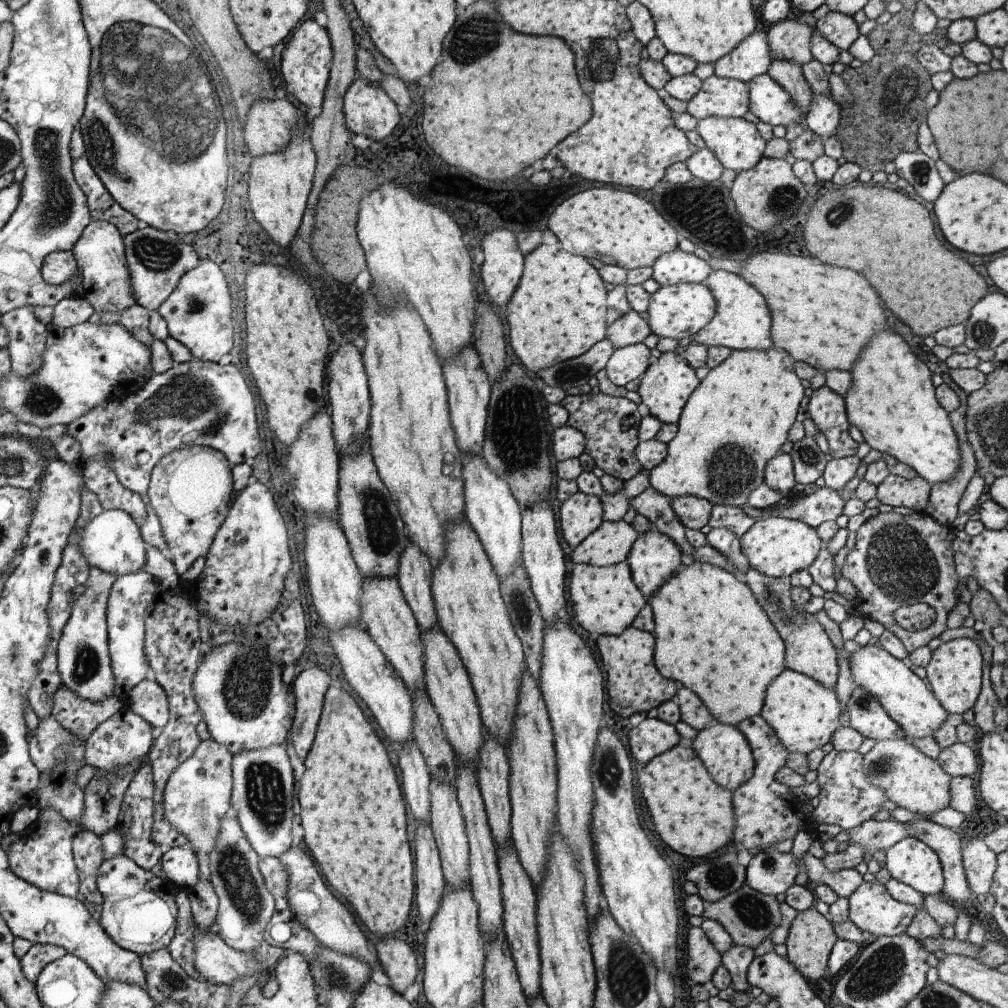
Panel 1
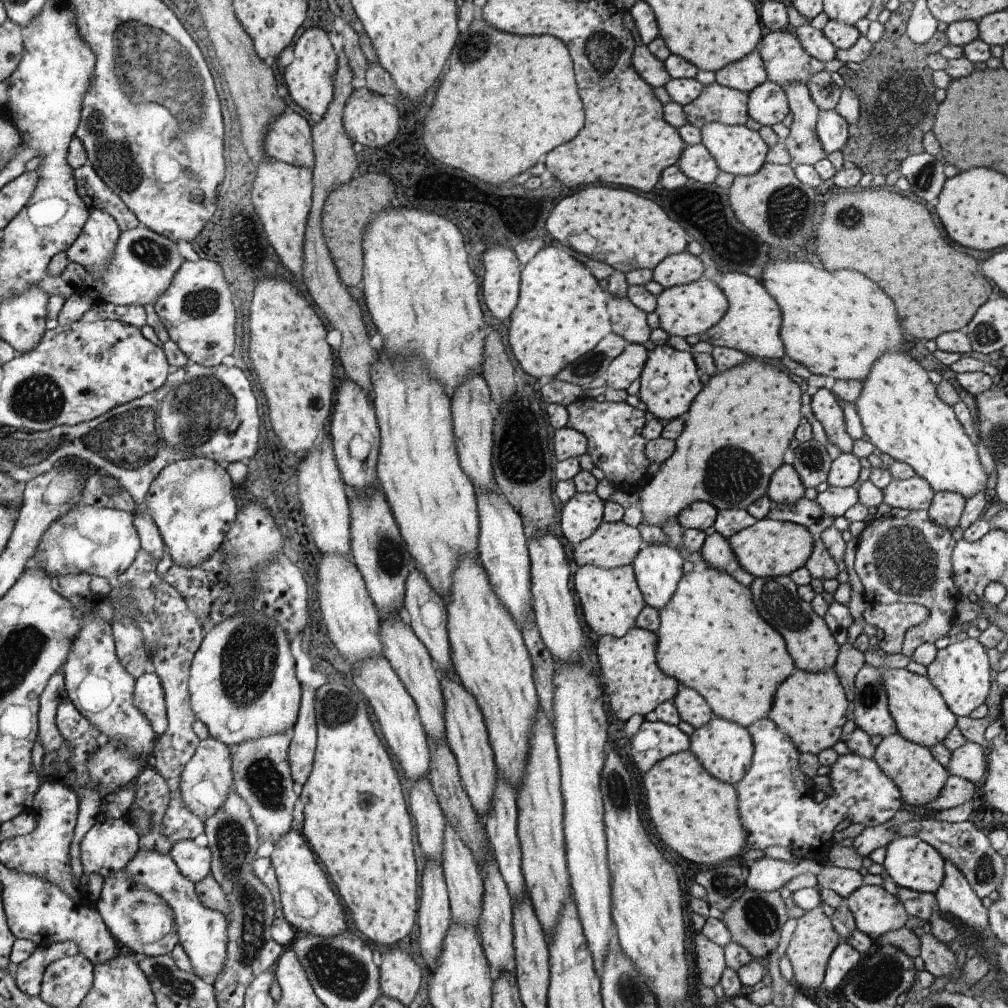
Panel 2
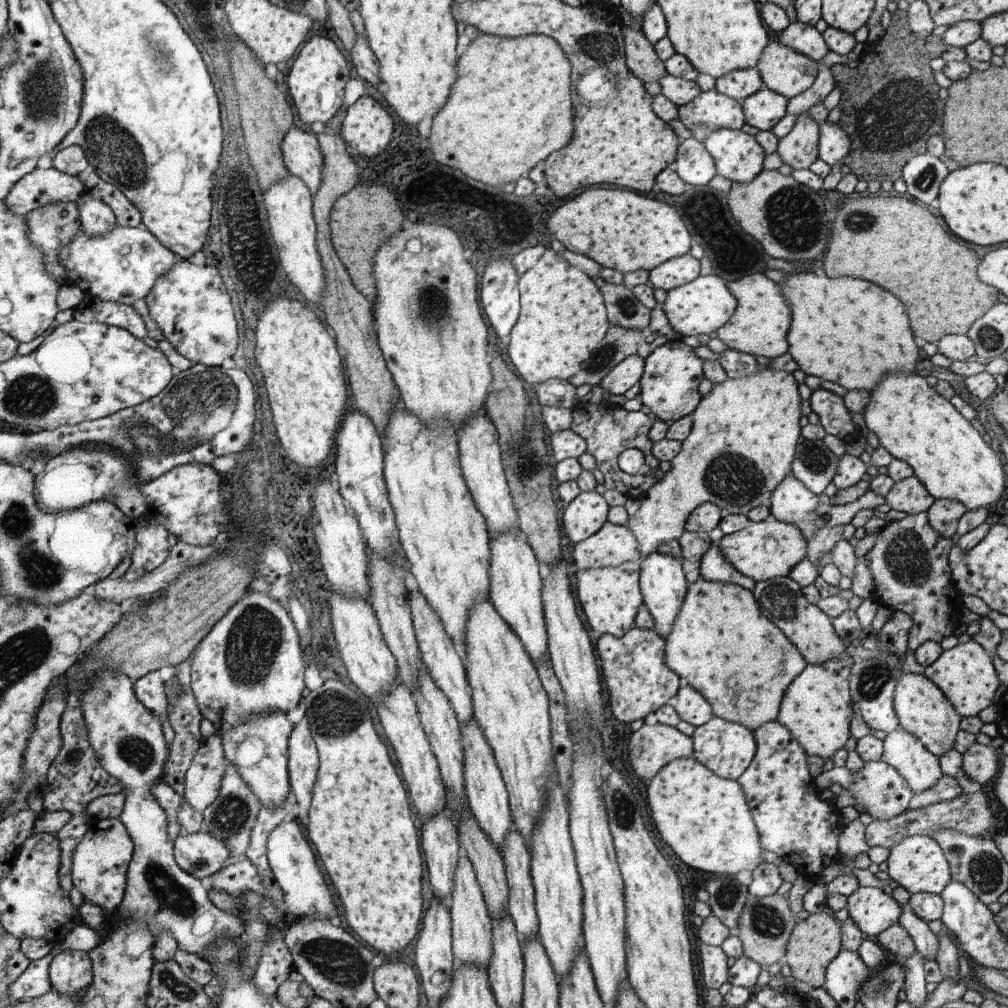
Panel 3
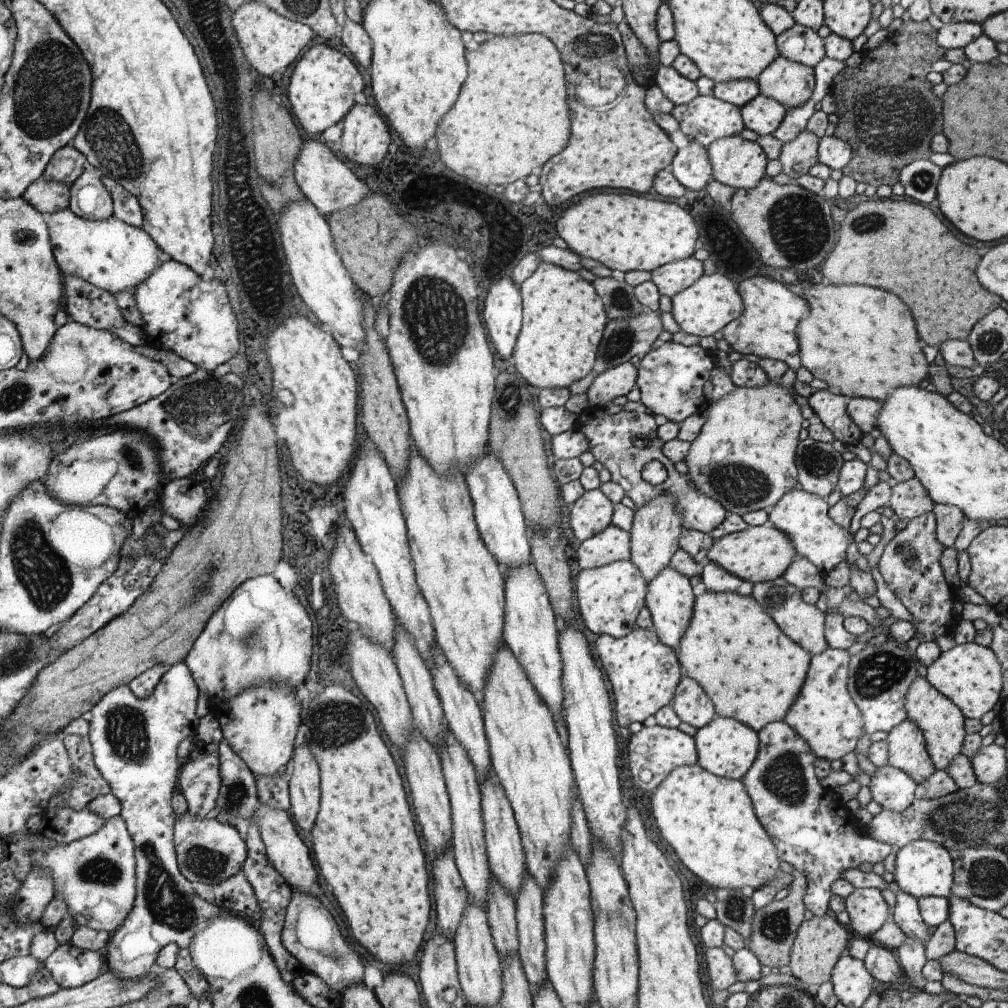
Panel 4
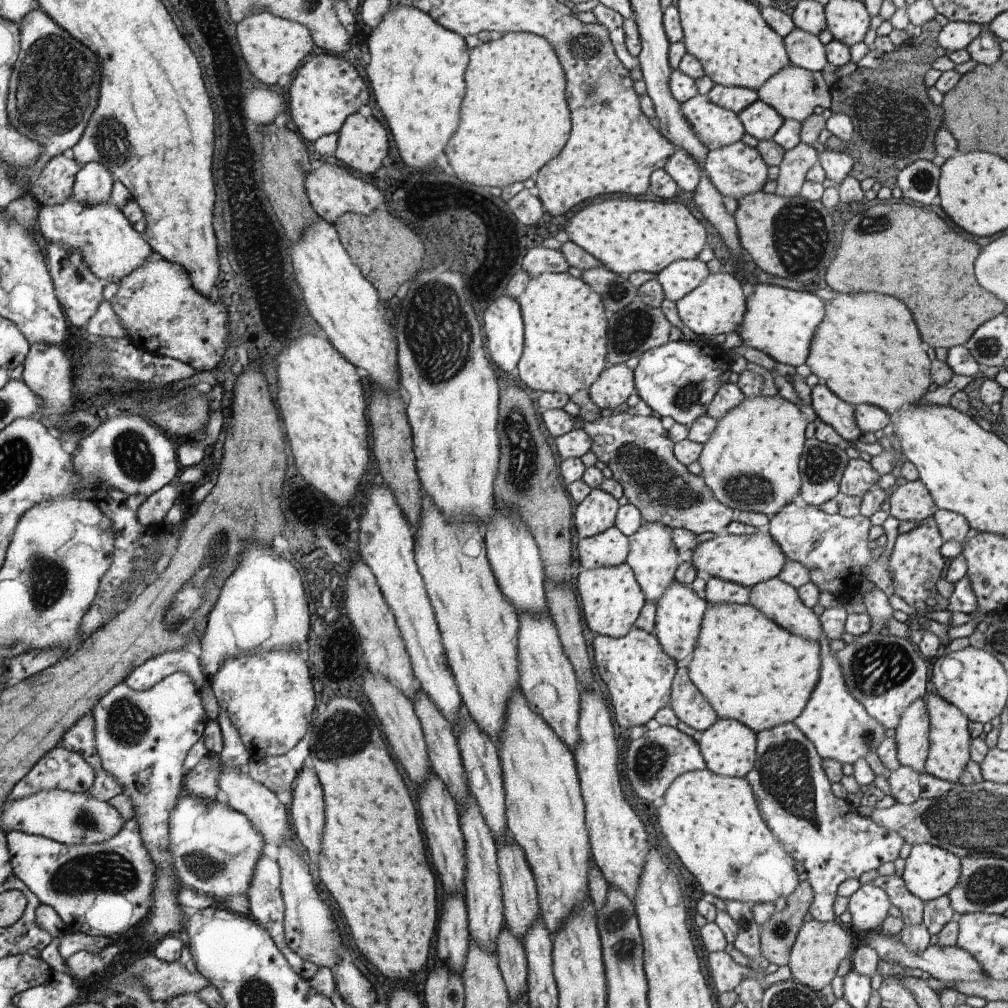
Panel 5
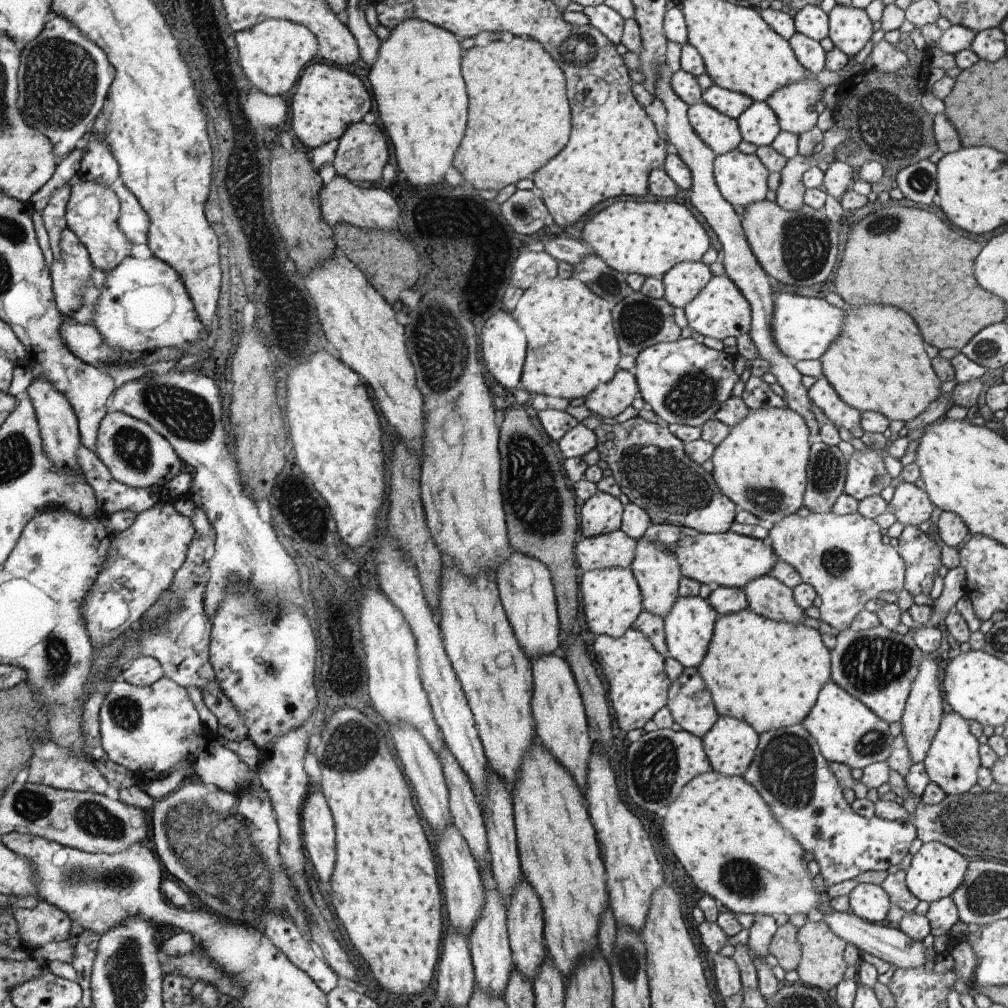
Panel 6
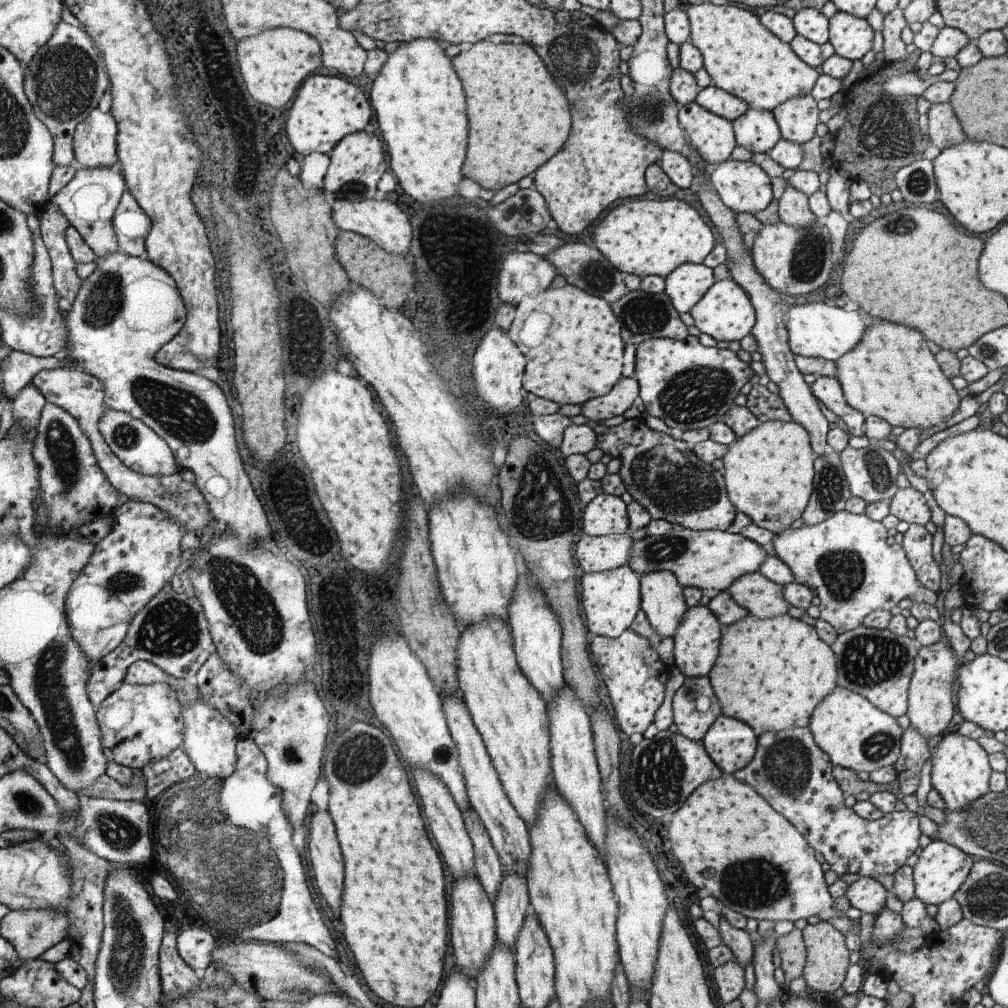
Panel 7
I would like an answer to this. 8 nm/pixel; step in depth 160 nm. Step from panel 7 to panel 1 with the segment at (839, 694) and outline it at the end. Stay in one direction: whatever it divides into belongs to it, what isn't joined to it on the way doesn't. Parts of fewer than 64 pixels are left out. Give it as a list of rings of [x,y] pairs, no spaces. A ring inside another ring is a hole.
[[[785,669],[768,686],[764,696],[764,708],[759,716],[772,726],[789,753],[808,755],[832,742],[834,732],[841,727],[842,712],[834,688],[826,688],[824,684],[804,674]]]

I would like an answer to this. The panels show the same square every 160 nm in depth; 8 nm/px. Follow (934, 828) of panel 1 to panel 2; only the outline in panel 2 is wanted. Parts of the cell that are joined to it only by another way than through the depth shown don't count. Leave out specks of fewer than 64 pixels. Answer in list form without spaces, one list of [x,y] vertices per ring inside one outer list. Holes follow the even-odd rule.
[[[945,861],[944,870],[944,880],[934,894],[940,912],[962,920],[981,934],[989,924],[989,910],[982,905],[981,898],[954,863]]]

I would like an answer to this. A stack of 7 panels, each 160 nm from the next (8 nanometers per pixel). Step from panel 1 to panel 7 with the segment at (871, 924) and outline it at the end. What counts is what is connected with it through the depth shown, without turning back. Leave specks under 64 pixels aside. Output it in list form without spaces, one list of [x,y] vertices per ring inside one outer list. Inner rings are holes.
[[[861,877],[856,882],[849,884],[845,895],[854,908],[877,916],[886,908],[887,894],[884,886],[873,877]]]

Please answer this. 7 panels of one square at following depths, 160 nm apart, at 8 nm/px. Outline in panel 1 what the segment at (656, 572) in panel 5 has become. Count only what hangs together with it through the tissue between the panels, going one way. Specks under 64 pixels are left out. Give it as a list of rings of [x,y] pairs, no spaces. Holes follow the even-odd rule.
[[[768,348],[766,350],[734,350],[720,366],[712,368],[708,372],[708,376],[704,380],[700,381],[698,388],[695,392],[692,392],[690,399],[686,402],[679,422],[677,423],[678,431],[676,437],[667,445],[666,459],[657,465],[653,470],[650,470],[650,485],[657,492],[664,494],[670,500],[678,498],[678,496],[696,496],[698,498],[704,498],[708,502],[715,504],[722,504],[726,506],[742,507],[747,503],[748,496],[752,490],[756,490],[758,486],[762,486],[765,483],[765,470],[766,464],[770,462],[770,458],[774,454],[780,454],[780,446],[788,440],[788,430],[792,428],[792,424],[796,422],[796,416],[798,416],[798,409],[801,400],[805,396],[805,389],[803,388],[798,376],[794,373],[795,361],[792,356],[788,355],[788,352],[784,350],[778,350],[778,348]]]

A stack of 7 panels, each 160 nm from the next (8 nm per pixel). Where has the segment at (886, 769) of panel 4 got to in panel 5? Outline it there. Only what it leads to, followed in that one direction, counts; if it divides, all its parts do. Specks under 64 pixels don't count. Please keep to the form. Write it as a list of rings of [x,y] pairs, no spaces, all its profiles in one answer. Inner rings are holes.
[[[900,765],[888,776],[888,786],[890,786],[890,796],[896,803],[909,805],[920,799],[921,784],[920,773],[906,765]]]

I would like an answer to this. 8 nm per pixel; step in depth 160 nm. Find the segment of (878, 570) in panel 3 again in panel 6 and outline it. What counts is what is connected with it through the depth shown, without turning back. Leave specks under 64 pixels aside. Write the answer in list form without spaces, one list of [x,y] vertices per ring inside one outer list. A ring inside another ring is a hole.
[[[906,525],[898,537],[896,550],[904,559],[905,588],[916,596],[929,595],[941,564],[942,545],[914,525]]]

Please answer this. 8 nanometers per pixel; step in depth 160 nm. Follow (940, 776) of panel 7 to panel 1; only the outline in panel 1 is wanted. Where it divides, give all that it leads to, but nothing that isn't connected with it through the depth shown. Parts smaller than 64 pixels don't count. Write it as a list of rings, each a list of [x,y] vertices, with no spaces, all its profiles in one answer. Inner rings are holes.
[[[872,642],[861,646],[860,650],[850,656],[850,671],[855,686],[866,688],[872,696],[878,698],[882,708],[903,729],[908,740],[918,744],[922,738],[934,737],[934,732],[947,722],[949,713],[944,710],[934,692],[904,662],[883,650],[880,644]]]

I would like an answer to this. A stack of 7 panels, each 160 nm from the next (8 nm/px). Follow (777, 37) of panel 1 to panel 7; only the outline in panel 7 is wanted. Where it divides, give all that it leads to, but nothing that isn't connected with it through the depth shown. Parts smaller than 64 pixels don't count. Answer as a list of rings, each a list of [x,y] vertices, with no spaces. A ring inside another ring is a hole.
[[[811,93],[785,100],[771,111],[786,140],[801,145],[816,136],[819,110]]]

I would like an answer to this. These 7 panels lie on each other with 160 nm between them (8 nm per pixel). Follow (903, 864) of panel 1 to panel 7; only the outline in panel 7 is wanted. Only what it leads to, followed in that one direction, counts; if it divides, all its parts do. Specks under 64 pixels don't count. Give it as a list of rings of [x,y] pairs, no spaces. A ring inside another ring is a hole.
[[[932,840],[928,846],[922,849],[918,855],[918,861],[913,867],[913,883],[915,886],[915,896],[926,906],[950,900],[956,891],[964,884],[975,857],[966,854],[957,846],[948,844],[940,840]]]

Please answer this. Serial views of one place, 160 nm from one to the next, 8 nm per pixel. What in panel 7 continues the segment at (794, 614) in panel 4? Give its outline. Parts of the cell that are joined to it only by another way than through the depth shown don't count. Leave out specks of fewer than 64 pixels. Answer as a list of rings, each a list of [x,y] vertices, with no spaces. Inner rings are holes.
[[[756,571],[741,576],[736,579],[728,588],[728,592],[732,595],[732,598],[744,607],[750,614],[758,619],[769,619],[780,615],[786,615],[791,604],[786,600],[784,596],[784,587],[776,582],[766,578],[762,573]]]

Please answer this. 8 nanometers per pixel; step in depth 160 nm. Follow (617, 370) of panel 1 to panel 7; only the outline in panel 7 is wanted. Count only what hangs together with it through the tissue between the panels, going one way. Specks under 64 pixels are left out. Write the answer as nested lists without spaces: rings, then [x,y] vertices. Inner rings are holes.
[[[623,377],[616,383],[608,394],[594,397],[581,405],[581,414],[599,422],[624,414],[636,398],[639,398],[639,382],[632,377]]]

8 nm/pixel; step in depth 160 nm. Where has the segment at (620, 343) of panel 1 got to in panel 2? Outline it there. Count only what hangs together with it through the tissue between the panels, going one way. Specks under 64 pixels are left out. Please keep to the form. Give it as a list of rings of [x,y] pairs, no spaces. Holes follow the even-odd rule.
[[[610,294],[607,300],[607,309],[611,318],[611,327],[614,334],[621,336],[629,343],[643,345],[644,342],[648,342],[652,329],[648,325],[647,313],[640,310],[637,306],[634,306],[628,298],[620,299],[619,297],[612,297]]]

